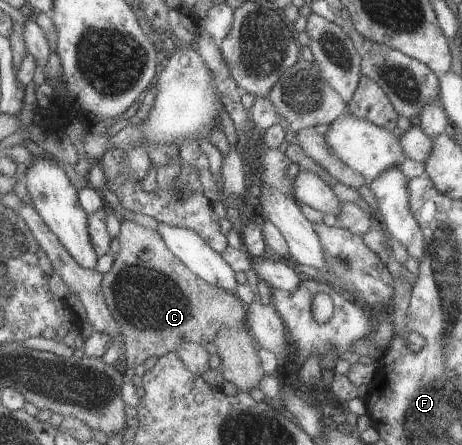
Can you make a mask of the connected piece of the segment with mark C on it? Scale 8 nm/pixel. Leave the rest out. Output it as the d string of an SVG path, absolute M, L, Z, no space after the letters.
M120 218L117 238L119 249L114 255L110 269L101 274L101 291L124 342L126 366L134 368L149 356L161 357L173 351L182 341L200 345L211 342L217 328L222 325L233 329L246 328L242 301L231 292L209 285L190 272L166 248L165 242L154 229Z

